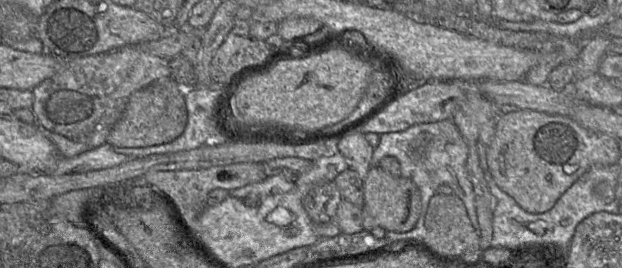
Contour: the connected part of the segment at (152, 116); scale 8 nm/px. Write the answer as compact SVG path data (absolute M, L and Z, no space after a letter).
M171 76L160 78L133 92L120 119L110 130L106 143L116 147L142 148L175 140L187 125L184 92L185 90Z

